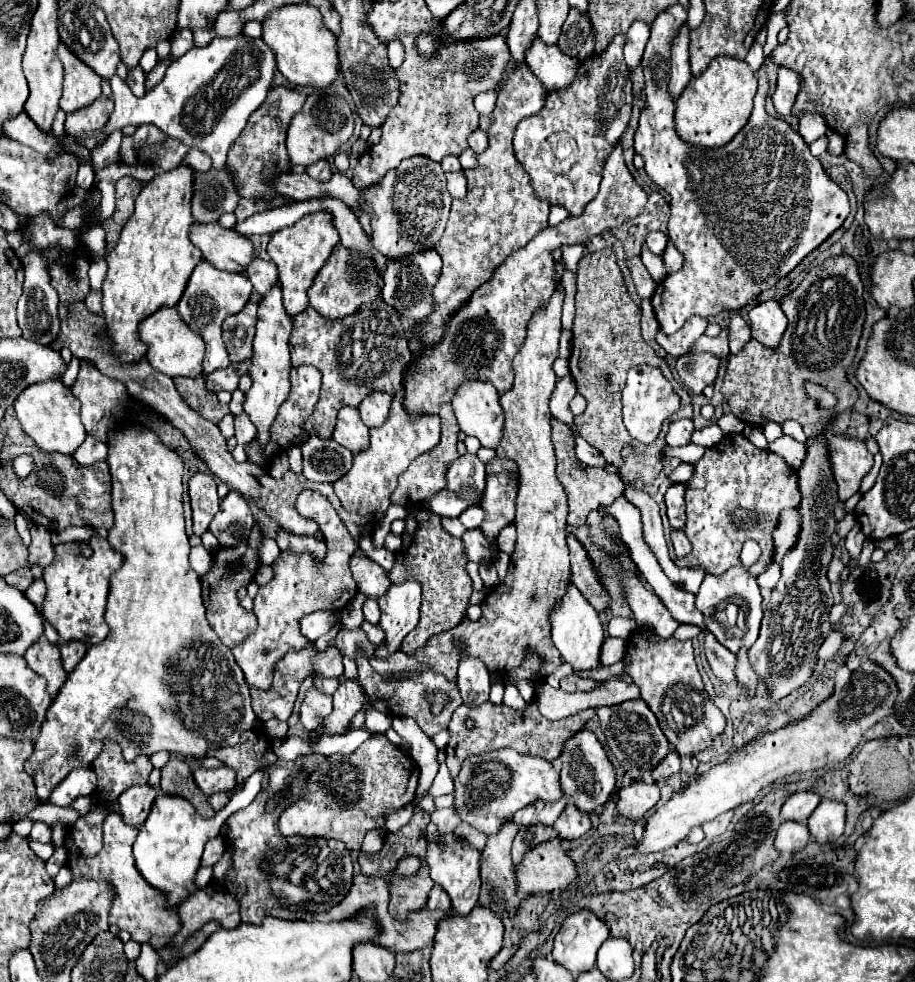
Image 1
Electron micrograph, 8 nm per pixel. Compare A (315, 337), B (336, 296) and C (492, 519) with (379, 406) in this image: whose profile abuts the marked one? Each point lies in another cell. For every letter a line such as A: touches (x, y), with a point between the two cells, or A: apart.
A: touches (375, 392)
B: apart
C: apart

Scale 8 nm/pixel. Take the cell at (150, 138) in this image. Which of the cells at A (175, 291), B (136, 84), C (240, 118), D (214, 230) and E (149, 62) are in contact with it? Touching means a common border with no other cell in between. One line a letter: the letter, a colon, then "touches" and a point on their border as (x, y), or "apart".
A: touches (169, 170)
B: apart
C: touches (165, 134)
D: apart
E: apart

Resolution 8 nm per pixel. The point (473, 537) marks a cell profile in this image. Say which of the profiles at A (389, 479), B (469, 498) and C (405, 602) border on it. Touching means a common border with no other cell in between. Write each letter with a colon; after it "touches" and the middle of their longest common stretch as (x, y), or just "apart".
A: apart
B: apart
C: apart

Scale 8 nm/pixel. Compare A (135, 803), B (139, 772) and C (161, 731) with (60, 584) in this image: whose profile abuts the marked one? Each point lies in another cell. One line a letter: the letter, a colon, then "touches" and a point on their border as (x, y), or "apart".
A: apart
B: apart
C: touches (108, 592)

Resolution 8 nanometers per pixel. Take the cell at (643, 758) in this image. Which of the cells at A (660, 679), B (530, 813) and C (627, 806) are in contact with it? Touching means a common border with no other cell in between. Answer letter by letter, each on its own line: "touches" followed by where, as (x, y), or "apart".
A: touches (658, 723)
B: apart
C: touches (641, 780)

